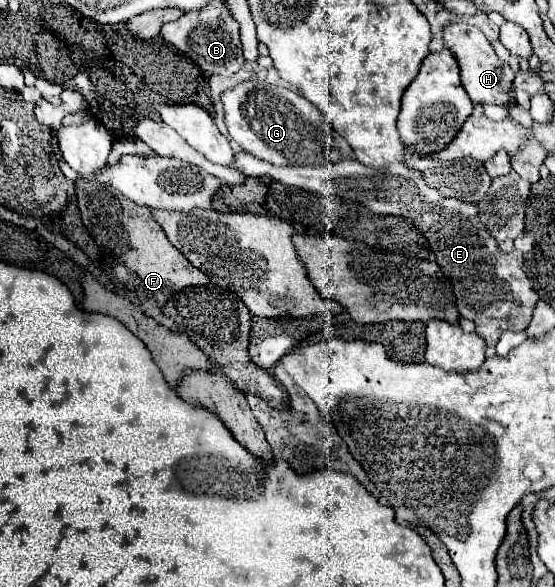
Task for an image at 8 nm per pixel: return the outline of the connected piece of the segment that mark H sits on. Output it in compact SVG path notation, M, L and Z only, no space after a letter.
M448 22L444 26L444 48L448 48L458 64L460 64L460 78L462 84L468 92L468 96L472 98L474 104L496 104L496 106L506 106L510 102L510 88L514 82L514 72L510 70L508 64L504 64L492 44L486 40L486 36L472 24L464 24L464 22Z

